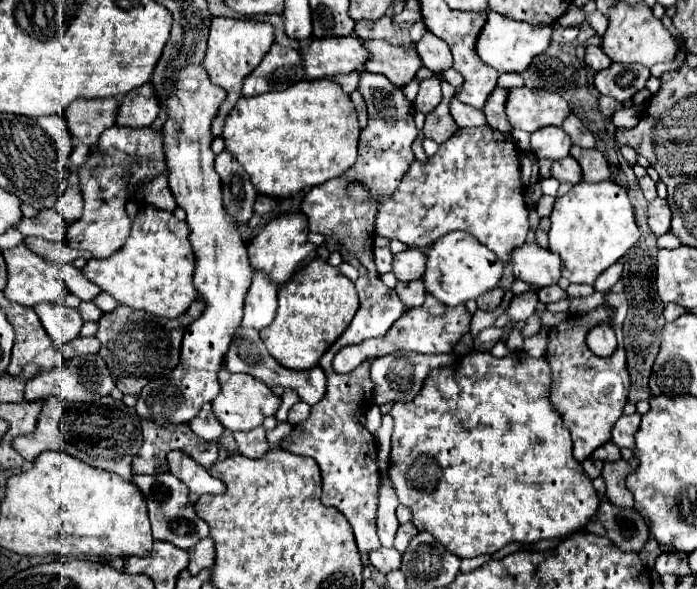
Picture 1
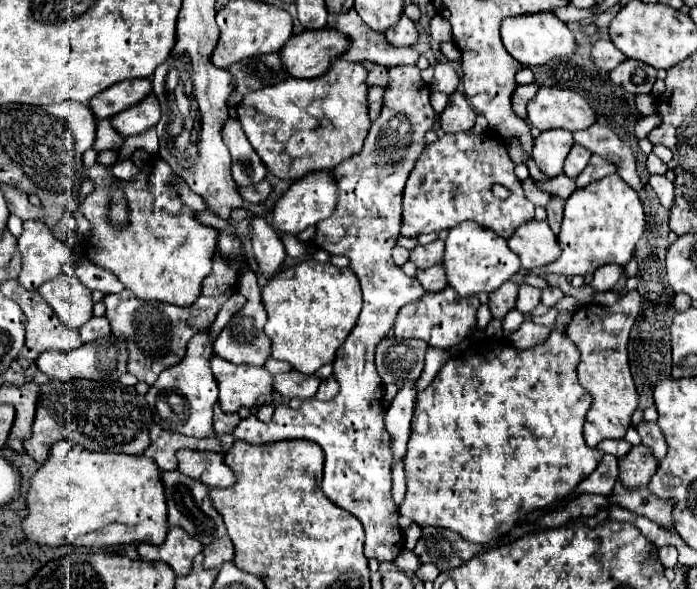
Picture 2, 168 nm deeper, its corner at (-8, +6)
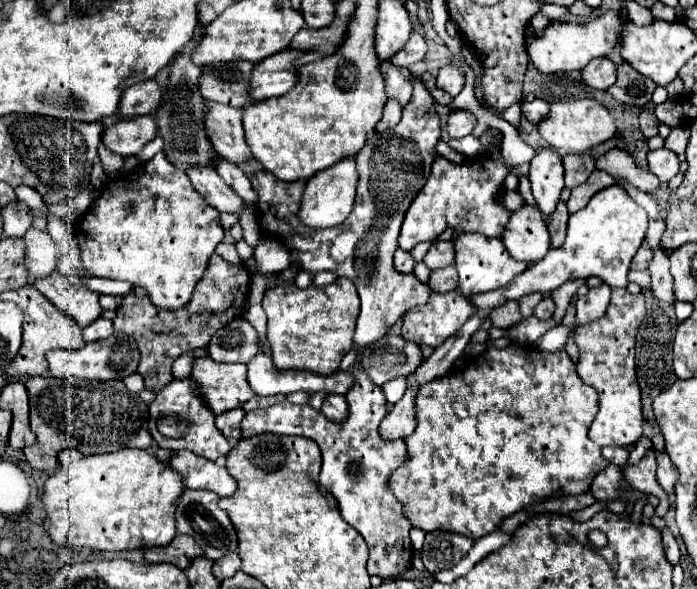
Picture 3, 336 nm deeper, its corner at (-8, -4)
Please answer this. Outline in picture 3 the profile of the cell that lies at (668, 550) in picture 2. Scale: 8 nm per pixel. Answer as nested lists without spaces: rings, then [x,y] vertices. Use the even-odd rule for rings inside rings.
[[[664,528],[662,532],[664,532],[664,534],[662,534],[662,538],[664,538],[664,552],[666,552],[666,560],[668,560],[672,566],[676,566],[676,564],[680,562],[680,548],[678,548],[678,544],[676,544],[676,540],[674,540],[674,536],[670,534],[670,530],[668,530],[668,528]]]

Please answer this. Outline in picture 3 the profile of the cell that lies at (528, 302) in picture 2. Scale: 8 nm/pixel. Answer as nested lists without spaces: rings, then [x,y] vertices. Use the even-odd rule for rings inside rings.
[[[528,294],[528,296],[520,298],[518,302],[520,302],[520,312],[522,312],[522,318],[532,316],[532,312],[534,312],[534,308],[536,308],[536,304],[538,304],[540,300],[542,300],[542,294]]]

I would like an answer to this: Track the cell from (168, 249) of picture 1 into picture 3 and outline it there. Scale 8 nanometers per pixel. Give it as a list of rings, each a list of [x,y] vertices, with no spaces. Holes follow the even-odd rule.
[[[158,152],[150,162],[140,164],[132,172],[122,174],[104,186],[102,194],[82,216],[76,242],[80,246],[82,264],[92,276],[124,280],[132,286],[142,286],[154,306],[162,310],[178,310],[192,300],[194,286],[202,280],[208,260],[222,238],[224,230],[220,228],[218,210],[206,204],[202,194],[194,190],[184,170],[172,166],[166,156]]]

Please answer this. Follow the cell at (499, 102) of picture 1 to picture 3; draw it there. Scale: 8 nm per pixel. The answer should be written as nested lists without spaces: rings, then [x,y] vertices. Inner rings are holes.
[[[532,100],[532,102],[524,102],[522,104],[522,116],[530,122],[540,122],[544,116],[548,114],[548,102],[546,100]]]

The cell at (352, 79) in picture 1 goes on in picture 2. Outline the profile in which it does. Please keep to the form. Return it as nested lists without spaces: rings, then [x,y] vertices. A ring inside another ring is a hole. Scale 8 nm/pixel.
[[[364,62],[368,70],[368,84],[370,86],[386,86],[388,84],[388,68],[374,64],[374,62]]]

